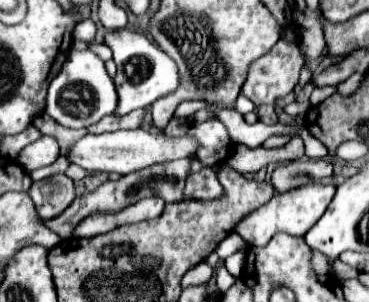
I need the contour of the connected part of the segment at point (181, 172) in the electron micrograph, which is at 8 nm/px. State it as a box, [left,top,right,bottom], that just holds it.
[44,158,192,240]

